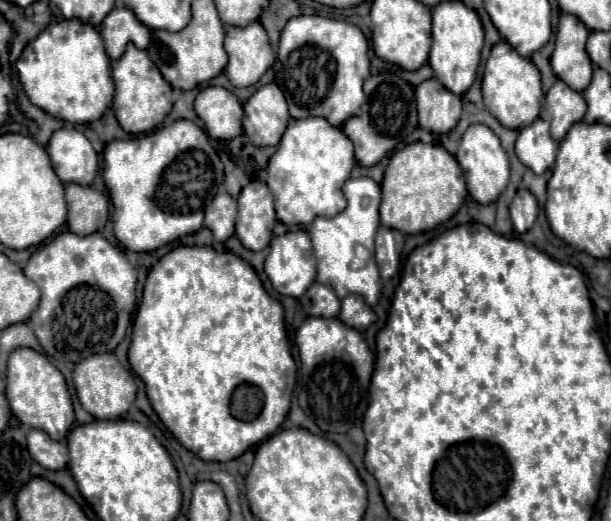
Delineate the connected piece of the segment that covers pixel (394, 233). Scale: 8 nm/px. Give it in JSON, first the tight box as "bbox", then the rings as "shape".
{"bbox":[375,226,405,279],"shape":[[[380,226],[375,238],[375,261],[381,277],[389,279],[400,271],[400,256],[405,238],[397,230]]]}

